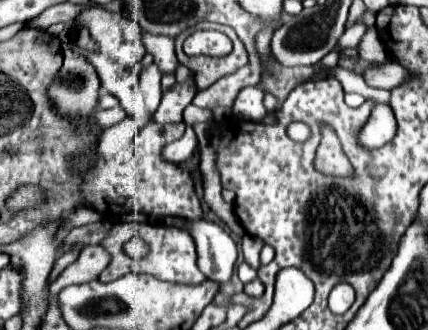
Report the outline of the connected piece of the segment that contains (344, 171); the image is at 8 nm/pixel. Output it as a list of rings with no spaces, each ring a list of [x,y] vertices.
[[[320,126],[320,128],[322,128],[322,142],[318,146],[316,160],[314,160],[316,170],[330,176],[353,176],[354,170],[348,158],[344,156],[340,140],[336,138],[336,132],[330,126]]]

